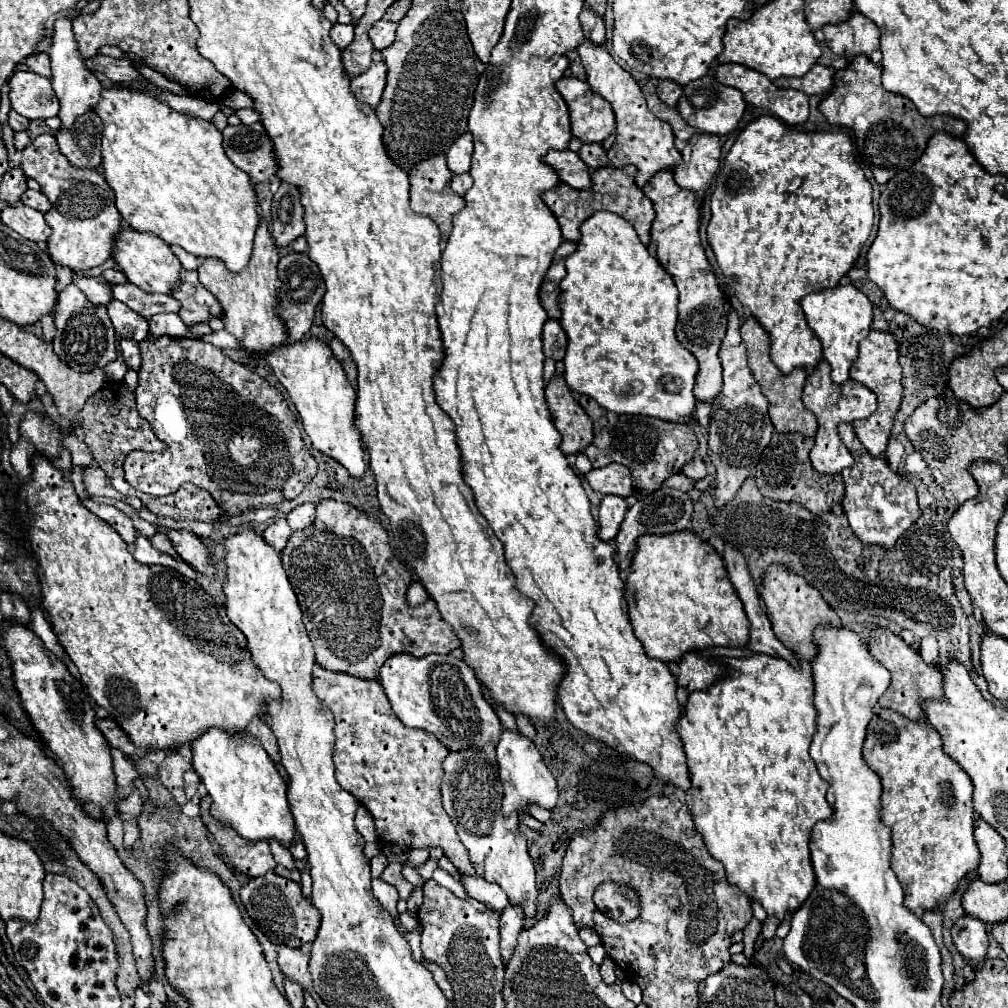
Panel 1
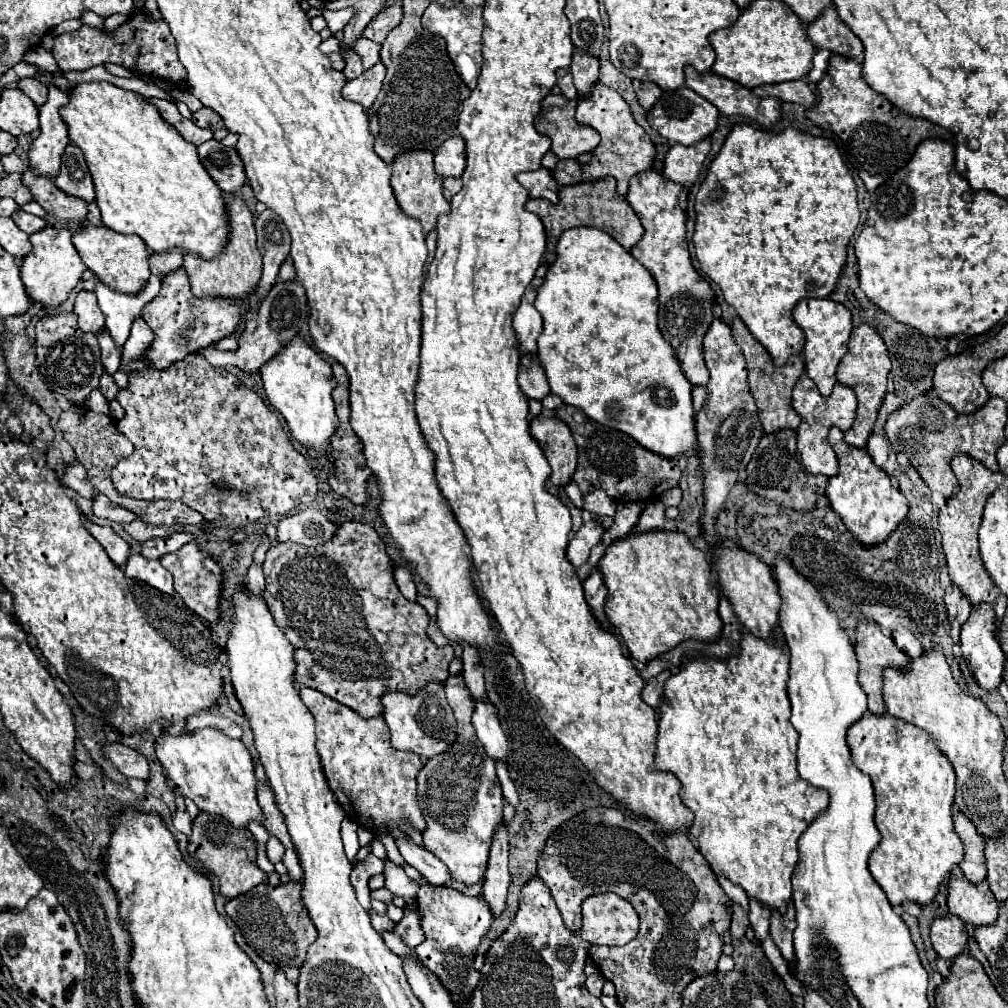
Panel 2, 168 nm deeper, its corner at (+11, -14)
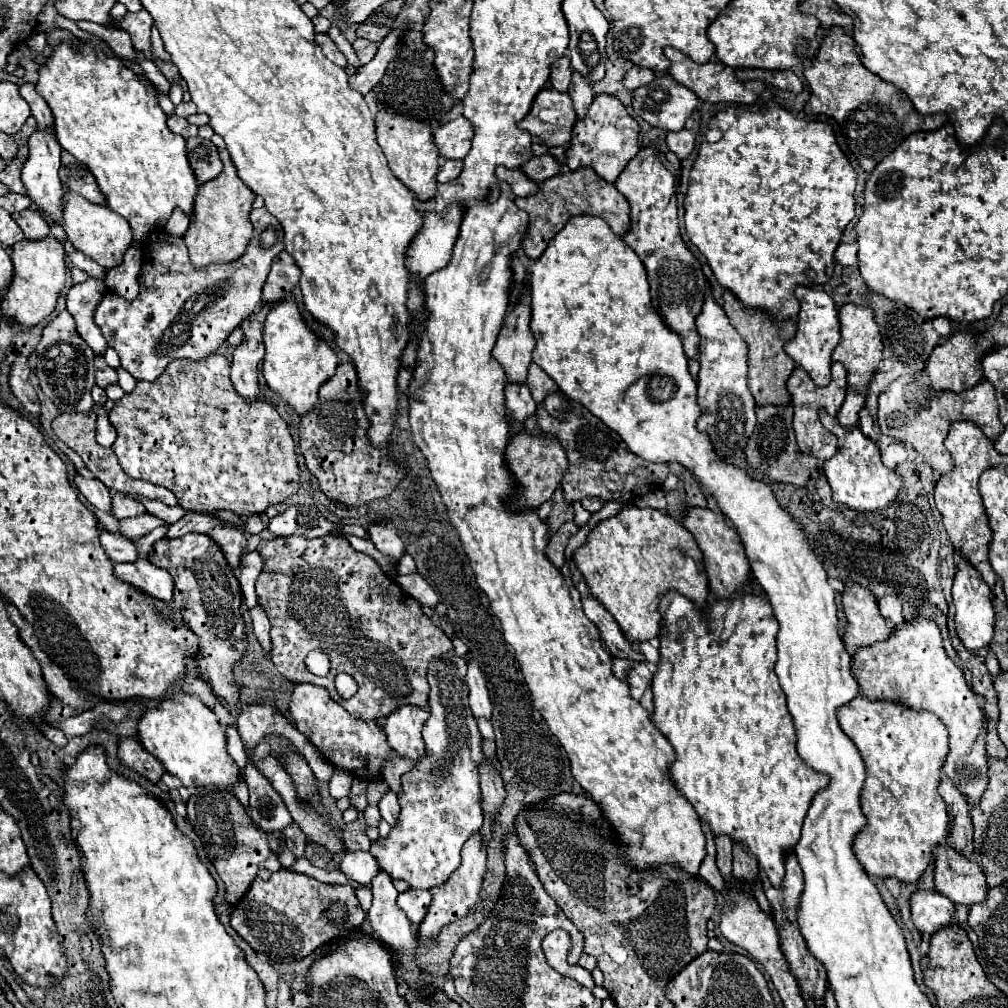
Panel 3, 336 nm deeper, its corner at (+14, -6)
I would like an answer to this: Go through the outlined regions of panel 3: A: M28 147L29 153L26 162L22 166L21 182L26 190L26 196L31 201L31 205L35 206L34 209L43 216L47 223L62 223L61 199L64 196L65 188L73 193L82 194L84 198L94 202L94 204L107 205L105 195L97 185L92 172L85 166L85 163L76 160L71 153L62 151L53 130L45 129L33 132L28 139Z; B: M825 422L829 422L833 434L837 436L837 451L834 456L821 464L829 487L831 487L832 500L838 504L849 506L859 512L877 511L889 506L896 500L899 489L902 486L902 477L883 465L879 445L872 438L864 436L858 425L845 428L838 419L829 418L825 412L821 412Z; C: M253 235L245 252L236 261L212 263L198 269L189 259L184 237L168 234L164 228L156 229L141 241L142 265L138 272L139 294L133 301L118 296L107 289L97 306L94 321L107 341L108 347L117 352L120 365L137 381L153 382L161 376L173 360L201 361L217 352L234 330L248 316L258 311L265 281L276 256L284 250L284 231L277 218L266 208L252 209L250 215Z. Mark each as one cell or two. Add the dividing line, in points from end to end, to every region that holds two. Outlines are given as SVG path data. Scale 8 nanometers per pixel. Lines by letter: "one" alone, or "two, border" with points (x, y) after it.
A: two, border (62, 151), (58, 176), (65, 187)
B: one
C: one

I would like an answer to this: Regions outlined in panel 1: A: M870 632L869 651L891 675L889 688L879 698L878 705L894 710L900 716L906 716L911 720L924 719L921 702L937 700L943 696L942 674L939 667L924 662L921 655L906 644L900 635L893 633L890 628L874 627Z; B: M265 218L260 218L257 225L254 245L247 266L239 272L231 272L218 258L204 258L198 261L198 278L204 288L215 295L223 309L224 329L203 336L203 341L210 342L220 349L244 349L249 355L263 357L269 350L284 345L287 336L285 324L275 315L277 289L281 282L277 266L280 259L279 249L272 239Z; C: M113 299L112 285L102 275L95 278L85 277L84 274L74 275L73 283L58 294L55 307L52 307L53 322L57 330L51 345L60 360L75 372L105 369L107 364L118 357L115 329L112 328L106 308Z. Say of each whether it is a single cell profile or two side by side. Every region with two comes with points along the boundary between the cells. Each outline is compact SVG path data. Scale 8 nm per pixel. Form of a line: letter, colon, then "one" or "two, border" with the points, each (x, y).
A: one
B: two, border (223, 329), (226, 329), (243, 348)
C: two, border (73, 283), (95, 306), (103, 305), (105, 307)

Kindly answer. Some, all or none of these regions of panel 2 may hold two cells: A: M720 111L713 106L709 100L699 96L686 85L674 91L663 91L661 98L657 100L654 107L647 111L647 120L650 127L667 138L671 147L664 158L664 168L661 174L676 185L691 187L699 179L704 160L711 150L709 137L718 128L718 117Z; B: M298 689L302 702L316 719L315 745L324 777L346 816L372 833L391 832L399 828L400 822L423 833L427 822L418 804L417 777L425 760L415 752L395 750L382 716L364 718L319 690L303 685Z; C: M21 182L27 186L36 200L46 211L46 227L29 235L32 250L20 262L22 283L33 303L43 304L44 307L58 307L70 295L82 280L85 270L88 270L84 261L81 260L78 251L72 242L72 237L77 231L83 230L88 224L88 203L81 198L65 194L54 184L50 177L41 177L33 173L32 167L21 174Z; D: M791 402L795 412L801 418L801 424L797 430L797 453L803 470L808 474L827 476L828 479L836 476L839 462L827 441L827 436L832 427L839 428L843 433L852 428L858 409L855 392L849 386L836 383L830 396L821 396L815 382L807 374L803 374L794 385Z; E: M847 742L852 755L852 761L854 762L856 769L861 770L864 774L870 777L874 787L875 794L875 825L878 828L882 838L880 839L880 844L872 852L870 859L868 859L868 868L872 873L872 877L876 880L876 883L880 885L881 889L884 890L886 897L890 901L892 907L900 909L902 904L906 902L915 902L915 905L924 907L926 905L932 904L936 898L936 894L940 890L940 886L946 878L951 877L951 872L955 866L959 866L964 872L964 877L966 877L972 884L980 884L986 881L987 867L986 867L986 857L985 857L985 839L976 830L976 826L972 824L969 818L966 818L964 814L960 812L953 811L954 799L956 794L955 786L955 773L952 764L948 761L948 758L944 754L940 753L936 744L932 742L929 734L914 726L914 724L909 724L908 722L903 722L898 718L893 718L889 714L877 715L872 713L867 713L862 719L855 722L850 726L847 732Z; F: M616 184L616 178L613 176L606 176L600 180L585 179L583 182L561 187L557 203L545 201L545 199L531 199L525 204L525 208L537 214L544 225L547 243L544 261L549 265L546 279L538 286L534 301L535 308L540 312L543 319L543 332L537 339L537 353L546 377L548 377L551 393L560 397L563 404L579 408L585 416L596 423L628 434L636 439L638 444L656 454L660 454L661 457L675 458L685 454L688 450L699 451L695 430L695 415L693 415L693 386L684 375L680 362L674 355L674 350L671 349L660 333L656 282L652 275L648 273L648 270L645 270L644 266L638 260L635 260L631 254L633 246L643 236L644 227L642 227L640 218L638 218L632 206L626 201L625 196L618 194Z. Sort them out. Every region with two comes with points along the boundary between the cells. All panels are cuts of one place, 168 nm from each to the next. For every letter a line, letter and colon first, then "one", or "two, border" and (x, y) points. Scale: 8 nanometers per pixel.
A: two, border (708, 138), (706, 137), (687, 145), (677, 142), (670, 144)
B: one
C: one
D: one
E: two, border (954, 812), (952, 814), (953, 827), (963, 848), (963, 858), (959, 865)
F: two, border (630, 251), (602, 229), (579, 225), (569, 227), (559, 236), (555, 260), (549, 265)

